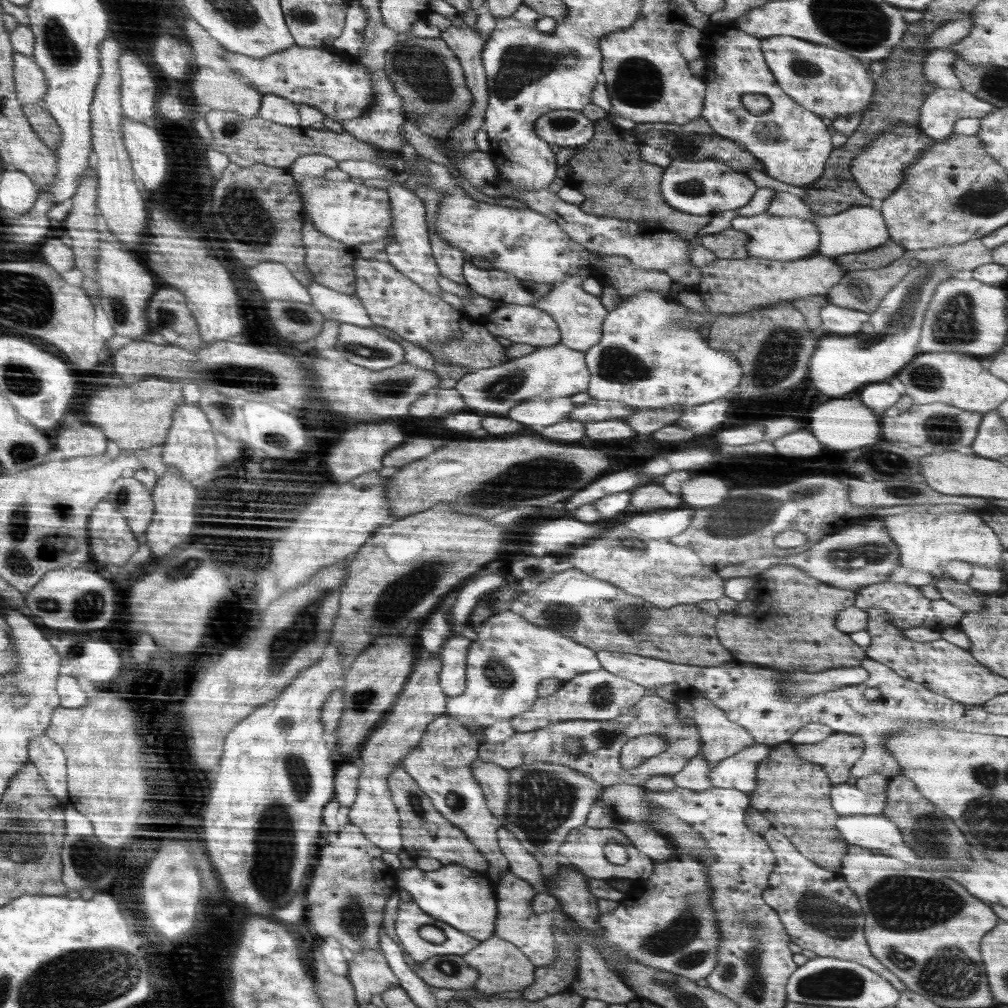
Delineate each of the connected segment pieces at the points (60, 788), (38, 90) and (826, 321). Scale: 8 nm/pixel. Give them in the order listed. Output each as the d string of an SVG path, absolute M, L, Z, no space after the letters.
M47 734L33 736L29 742L29 760L36 766L41 777L45 779L49 790L64 804L69 798L66 792L66 758L62 748L54 744L55 740Z
M15 51L13 81L21 104L42 104L48 90L44 72L32 57Z
M827 303L820 311L821 327L832 334L854 334L864 322L869 321L869 314L861 310L842 308Z

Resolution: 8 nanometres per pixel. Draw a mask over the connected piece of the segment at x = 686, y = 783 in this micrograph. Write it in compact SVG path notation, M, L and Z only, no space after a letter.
M696 753L682 767L680 772L671 775L673 781L680 788L687 788L695 791L706 791L712 788L709 777L711 766L701 753Z

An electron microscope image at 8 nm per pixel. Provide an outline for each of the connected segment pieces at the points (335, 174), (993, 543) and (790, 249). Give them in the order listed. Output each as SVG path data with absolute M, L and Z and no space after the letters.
M307 154L297 158L288 167L288 170L297 184L301 184L305 178L318 178L319 176L332 181L340 180L344 182L350 180L351 176L349 174L337 168L338 163L333 158L323 154Z
M968 508L968 514L946 514L946 516L932 516L932 514L918 514L906 512L900 516L880 518L888 528L892 540L900 548L900 562L912 570L924 570L933 573L942 563L952 560L974 562L988 568L1001 568L1002 552L1004 548L998 542L998 536L986 526L979 516L974 516L980 509Z
M762 213L756 216L736 217L731 228L746 234L749 239L745 244L748 257L795 261L808 256L819 248L820 233L814 223L798 216L772 216Z

